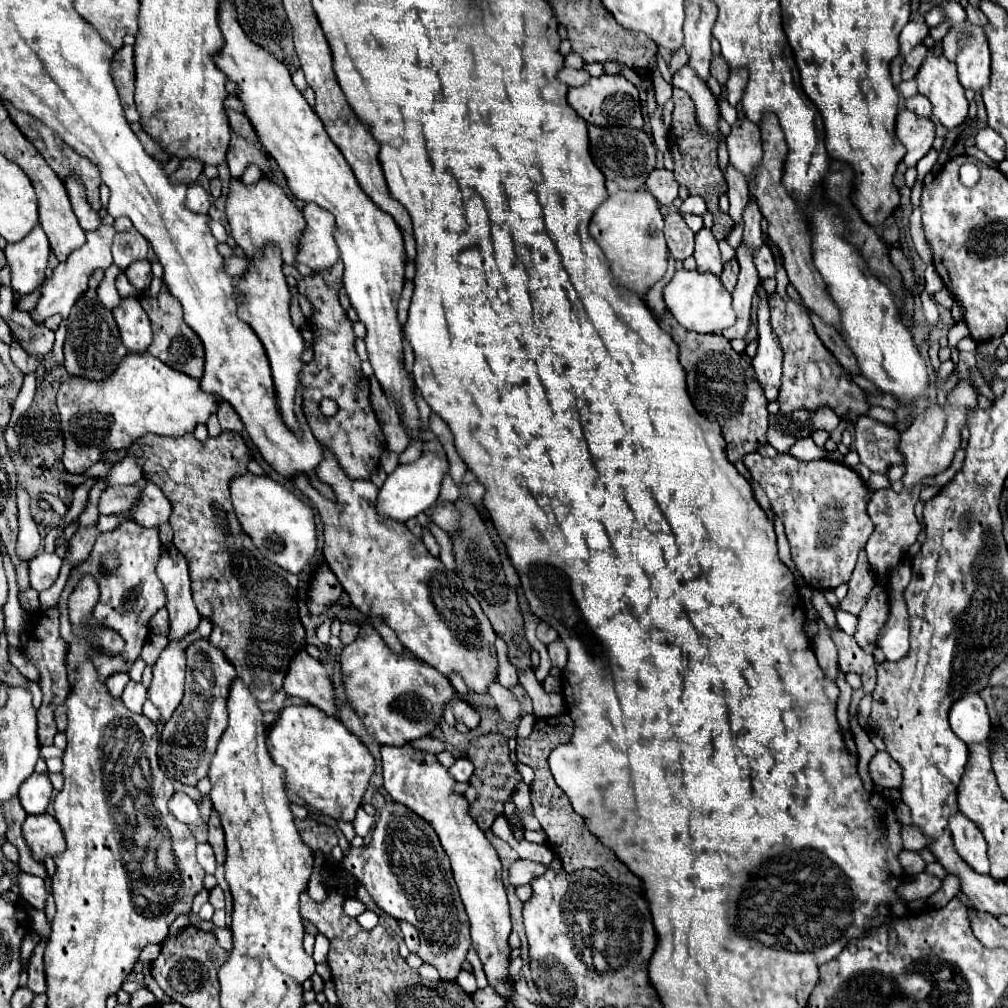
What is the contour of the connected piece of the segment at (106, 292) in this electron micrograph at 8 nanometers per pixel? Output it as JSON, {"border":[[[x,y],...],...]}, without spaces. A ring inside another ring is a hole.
{"border":[[[113,263],[113,265],[105,271],[105,279],[101,281],[101,285],[99,285],[99,289],[97,289],[99,299],[101,299],[101,303],[103,303],[107,309],[117,307],[119,301],[121,301],[119,293],[115,291],[115,277],[117,277],[119,273],[121,273],[121,269]]]}

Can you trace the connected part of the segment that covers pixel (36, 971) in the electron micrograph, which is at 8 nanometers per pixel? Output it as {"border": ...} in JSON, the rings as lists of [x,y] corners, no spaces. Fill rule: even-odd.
{"border":[[[41,941],[37,947],[35,947],[35,953],[31,957],[31,963],[29,963],[29,981],[27,981],[27,987],[39,995],[39,993],[45,993],[45,973],[43,973],[43,951],[45,951],[45,941]]]}

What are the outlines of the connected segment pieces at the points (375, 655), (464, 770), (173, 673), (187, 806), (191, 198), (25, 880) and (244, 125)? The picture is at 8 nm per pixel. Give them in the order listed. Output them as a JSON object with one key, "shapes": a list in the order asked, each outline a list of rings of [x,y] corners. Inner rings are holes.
{"shapes":[[[[363,627],[357,639],[343,647],[341,653],[341,683],[345,687],[345,697],[351,709],[359,715],[361,723],[381,745],[407,745],[419,737],[431,735],[439,725],[443,711],[451,705],[455,719],[469,729],[475,729],[481,715],[475,705],[465,699],[457,699],[451,683],[445,675],[437,673],[433,667],[425,667],[423,661],[411,655],[393,653],[373,627]]],[[[457,759],[455,761],[455,765],[449,769],[449,773],[455,777],[455,781],[459,781],[459,783],[467,783],[469,781],[469,777],[471,777],[471,773],[473,773],[473,765],[469,763],[469,759]]],[[[201,621],[197,631],[185,635],[181,641],[169,641],[157,663],[153,665],[153,681],[149,687],[149,699],[163,713],[163,721],[167,721],[183,697],[185,683],[185,651],[195,641],[207,637],[211,633],[209,621]]],[[[175,791],[173,793],[173,797],[169,799],[169,811],[177,821],[187,823],[189,827],[195,827],[195,825],[201,823],[201,815],[199,815],[197,803],[183,791]]],[[[189,185],[187,197],[185,197],[185,207],[193,213],[207,213],[211,207],[211,195],[199,185]]],[[[19,873],[17,875],[17,885],[19,885],[19,895],[33,905],[35,909],[45,909],[45,899],[47,899],[47,891],[45,891],[45,883],[41,877],[37,875],[29,875],[29,873]]],[[[227,109],[229,127],[231,127],[231,145],[227,155],[227,165],[233,177],[241,177],[249,163],[257,163],[263,169],[263,175],[269,175],[267,153],[261,149],[255,129],[251,127],[249,119],[243,113]]]]}

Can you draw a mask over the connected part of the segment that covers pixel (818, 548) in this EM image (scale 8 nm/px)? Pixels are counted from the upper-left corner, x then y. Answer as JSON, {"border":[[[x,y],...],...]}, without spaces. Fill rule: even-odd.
{"border":[[[749,453],[743,457],[743,463],[753,481],[765,489],[773,513],[781,517],[791,545],[791,557],[805,583],[811,589],[835,589],[847,583],[855,569],[857,553],[873,533],[873,521],[867,515],[869,489],[865,481],[843,463],[827,459],[799,461],[789,453],[775,457]]]}

